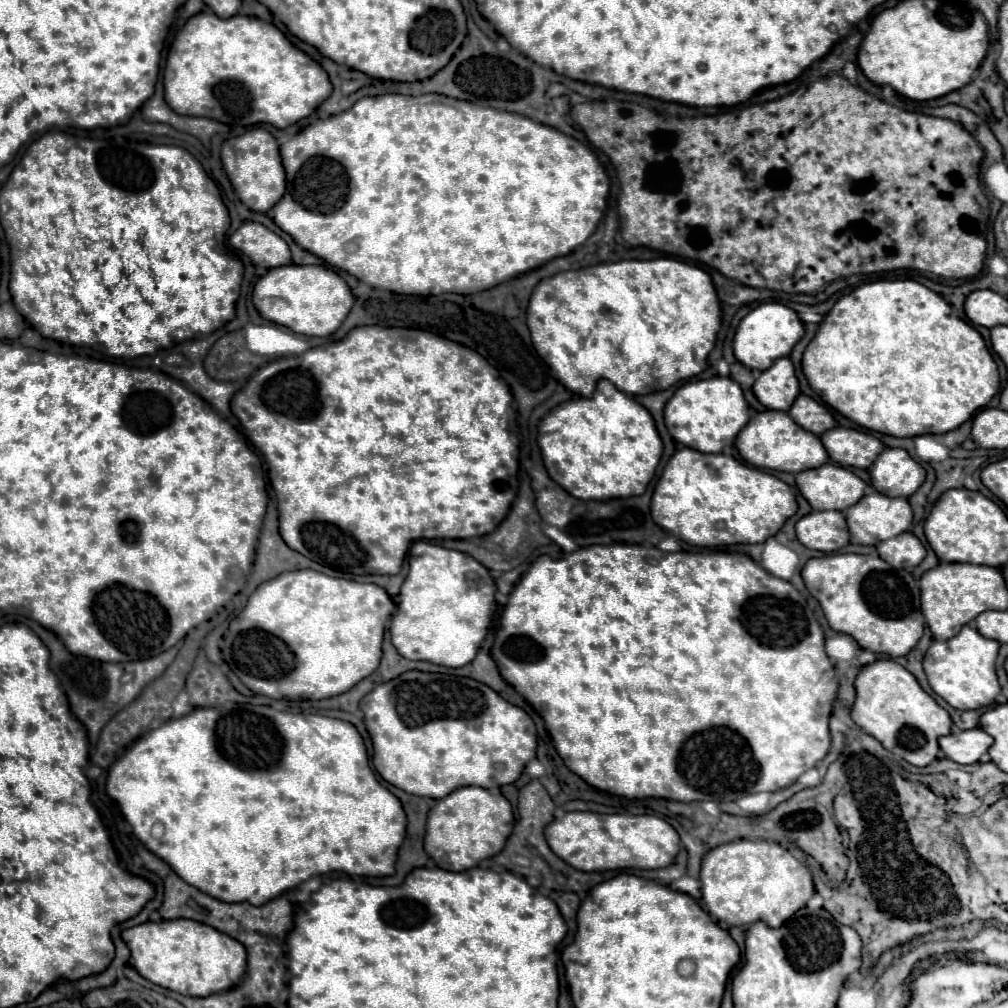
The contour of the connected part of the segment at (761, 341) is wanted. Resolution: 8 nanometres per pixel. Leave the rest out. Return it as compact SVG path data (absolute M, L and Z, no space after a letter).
M764 302L760 306L756 306L754 310L750 310L740 320L734 342L732 342L734 356L752 370L766 370L766 366L770 366L770 362L774 362L774 358L790 356L794 344L802 338L802 334L804 334L804 326L794 310L790 310L788 306L778 304L778 302Z

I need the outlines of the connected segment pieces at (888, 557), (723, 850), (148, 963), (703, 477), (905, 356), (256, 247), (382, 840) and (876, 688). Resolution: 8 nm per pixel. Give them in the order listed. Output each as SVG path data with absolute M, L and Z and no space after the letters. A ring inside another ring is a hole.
M904 532L898 538L890 538L886 542L880 542L876 548L878 548L880 558L884 562L888 562L890 566L894 566L896 570L898 568L910 570L910 568L918 566L926 556L926 548L910 532Z
M736 840L712 848L702 858L700 884L708 914L728 926L744 926L762 920L770 928L778 928L794 910L806 906L814 894L810 870L786 848L766 840Z
M188 918L144 922L122 930L120 936L130 950L132 966L142 978L180 994L210 996L224 992L232 988L246 970L246 950L238 940Z
M690 448L674 452L650 502L650 514L662 530L702 548L766 542L794 516L796 508L790 486L776 476L750 468L734 456L702 454Z
M878 280L844 294L806 346L802 372L822 402L848 420L872 432L908 438L956 430L984 408L1000 388L998 368L984 338L974 326L954 318L950 304L940 294L914 280Z
M244 222L230 238L230 246L244 252L256 266L278 268L290 264L288 244L258 222Z
M222 704L216 708L196 708L188 716L170 718L162 726L150 730L134 744L130 744L124 754L110 766L106 778L106 792L114 798L132 826L134 836L160 860L164 860L186 884L218 898L222 902L250 902L254 906L266 904L268 900L280 896L282 892L296 888L300 882L326 874L332 870L346 872L352 876L390 876L394 874L394 858L406 834L406 814L400 800L388 792L374 776L366 746L358 730L344 720L326 718L318 714L288 714L276 712L270 706L252 706L252 704ZM160 822L164 826L162 838L152 838L152 826Z
M876 660L866 664L856 680L856 700L850 708L852 720L870 736L874 736L888 752L904 758L912 766L928 766L938 758L938 738L950 734L952 718L926 694L918 680L894 660Z

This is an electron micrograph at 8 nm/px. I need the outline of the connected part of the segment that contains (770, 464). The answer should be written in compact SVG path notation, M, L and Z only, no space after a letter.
M764 410L754 414L754 418L738 432L734 444L748 464L766 470L796 474L810 470L810 466L822 466L828 462L828 454L820 438L808 430L802 430L802 426L798 426L786 412L780 410Z

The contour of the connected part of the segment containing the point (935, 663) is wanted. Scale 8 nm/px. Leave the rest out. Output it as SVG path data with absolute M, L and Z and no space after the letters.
M972 624L962 626L962 630L950 640L934 640L924 654L924 672L930 688L958 710L976 710L992 704L994 698L1000 694L994 670L998 648L998 642L982 638L982 634L978 634Z

